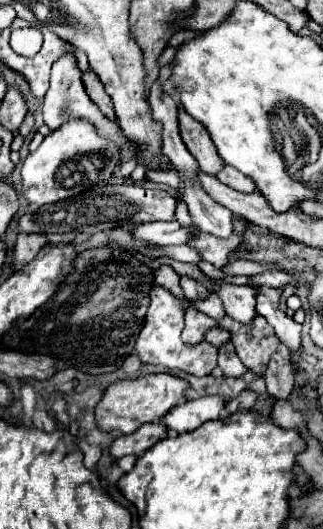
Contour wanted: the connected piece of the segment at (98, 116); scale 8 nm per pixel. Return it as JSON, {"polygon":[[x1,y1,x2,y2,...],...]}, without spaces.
{"polygon":[[73,50,65,52,63,56,59,56,59,60,53,64,53,70,51,70,51,86,49,86,49,90,45,94,45,102,43,102,43,120,45,120,45,124,51,130,57,130,63,122,69,122,69,120,75,120,75,118,85,118,85,120,89,120,95,126,95,130,97,130,97,134,101,138,109,140,117,148,121,160,135,160,137,164,143,164,145,166,147,164,145,162,145,152,139,146,135,146,133,142,129,142,123,136,121,128,115,122,111,122,109,118,105,118,105,114,97,108,97,104,91,102,91,98,89,98,89,94,85,90,85,84,83,84,83,78,81,76,83,76,83,72,77,68,77,60,75,60]]}

